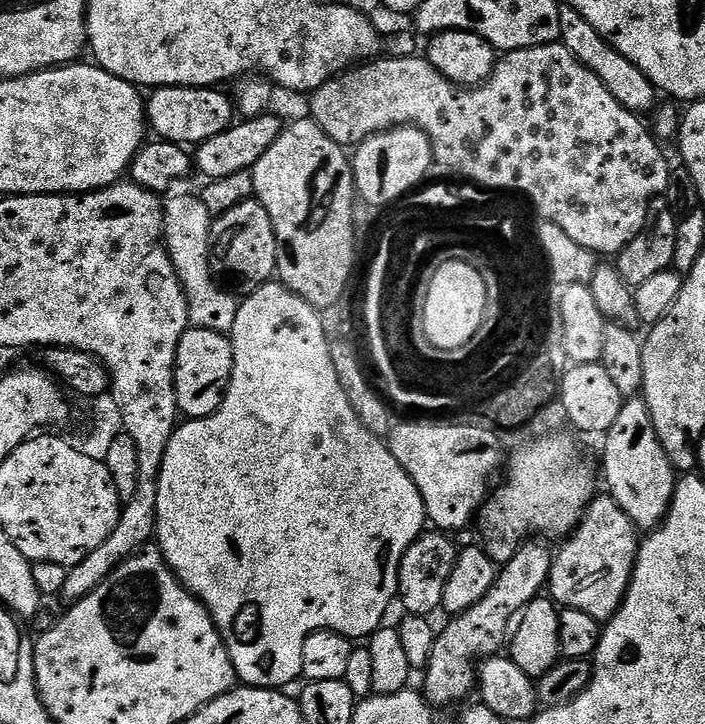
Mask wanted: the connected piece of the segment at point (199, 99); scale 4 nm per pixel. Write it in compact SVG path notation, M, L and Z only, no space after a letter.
M158 88L146 100L146 124L157 132L161 141L181 146L199 146L214 134L231 128L234 123L234 101L227 91L216 88Z

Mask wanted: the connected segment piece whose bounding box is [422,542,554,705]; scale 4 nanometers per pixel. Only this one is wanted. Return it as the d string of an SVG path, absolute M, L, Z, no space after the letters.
M525 543L515 558L499 569L490 594L461 616L451 617L447 621L449 624L439 629L430 662L423 673L422 692L433 705L452 704L462 699L471 688L473 691L478 680L478 662L497 655L503 644L505 647L514 621L531 600L545 591L554 556L540 544L543 543Z

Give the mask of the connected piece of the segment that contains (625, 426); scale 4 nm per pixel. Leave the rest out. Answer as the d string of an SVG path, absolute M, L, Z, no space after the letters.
M642 398L625 399L618 419L614 421L614 426L610 426L608 432L603 433L602 440L604 440L602 476L603 479L604 476L608 479L607 495L611 496L614 502L618 502L618 506L622 506L622 510L637 529L655 530L659 528L668 514L668 507L672 505L672 496L676 493L678 483L678 473L673 468L668 452L662 446L662 442L654 430L654 422L650 418L646 402Z

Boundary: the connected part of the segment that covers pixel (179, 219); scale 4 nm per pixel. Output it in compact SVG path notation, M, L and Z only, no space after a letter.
M173 195L171 197L173 200L167 201L166 204L164 242L188 299L188 319L191 327L231 333L238 300L233 293L221 287L216 277L212 275L210 238L214 217L206 210L199 195L175 196Z

